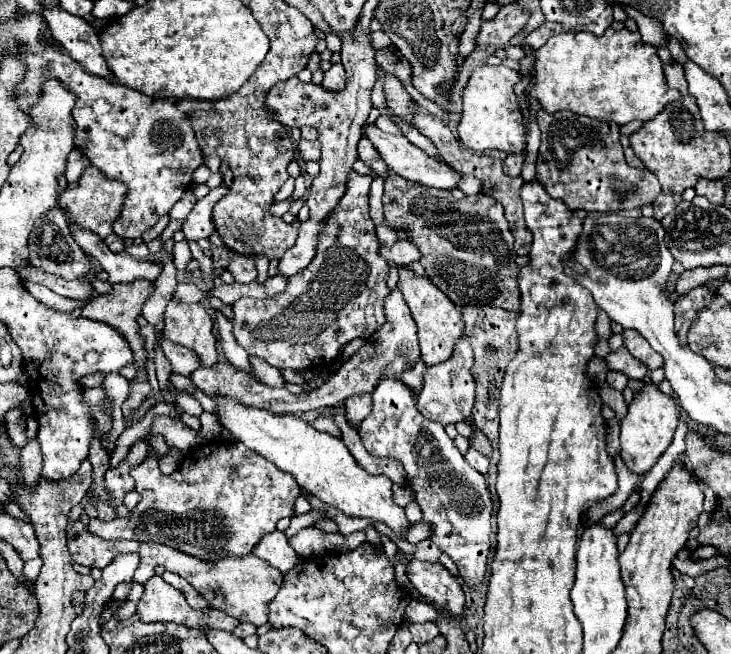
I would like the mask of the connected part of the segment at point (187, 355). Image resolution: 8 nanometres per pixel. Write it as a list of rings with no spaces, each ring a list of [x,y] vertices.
[[[159,334],[161,342],[159,342],[159,350],[167,356],[167,360],[171,362],[173,366],[173,372],[177,374],[191,374],[195,368],[199,368],[199,360],[195,360],[195,354],[189,350],[189,348],[183,348],[183,346],[177,346],[173,342],[169,342],[167,338],[163,338],[163,334]]]

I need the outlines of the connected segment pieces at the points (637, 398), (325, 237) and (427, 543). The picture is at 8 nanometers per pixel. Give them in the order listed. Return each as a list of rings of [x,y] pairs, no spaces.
[[[643,384],[639,392],[635,392],[633,402],[625,418],[621,420],[621,458],[635,474],[645,474],[659,460],[659,456],[667,450],[673,440],[673,432],[679,422],[679,406],[673,396],[667,396],[659,390],[657,384]]]
[[[355,170],[349,172],[347,180],[347,190],[339,204],[329,212],[329,216],[321,224],[319,240],[317,240],[317,252],[311,264],[295,274],[289,276],[287,288],[265,300],[255,300],[255,298],[239,298],[231,308],[233,308],[233,336],[237,344],[247,350],[249,356],[257,356],[265,360],[267,364],[279,368],[279,370],[323,370],[329,368],[341,354],[347,342],[355,338],[367,338],[373,336],[379,326],[385,324],[385,308],[383,302],[387,298],[387,274],[389,274],[389,264],[387,260],[379,254],[379,242],[375,236],[375,224],[369,218],[369,186],[373,178],[363,176]]]
[[[423,540],[423,542],[419,542],[419,548],[417,548],[417,552],[413,556],[417,560],[421,560],[421,562],[433,562],[435,564],[435,562],[439,562],[441,552],[431,540]]]

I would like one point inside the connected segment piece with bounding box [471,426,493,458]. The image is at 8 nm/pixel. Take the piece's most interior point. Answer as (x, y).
(479, 441)

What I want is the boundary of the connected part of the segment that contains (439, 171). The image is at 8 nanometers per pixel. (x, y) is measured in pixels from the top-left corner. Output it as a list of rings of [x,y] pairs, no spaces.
[[[367,126],[367,138],[373,142],[373,146],[379,150],[381,158],[385,160],[385,164],[399,174],[401,178],[413,182],[413,184],[423,184],[423,186],[433,186],[433,188],[455,188],[459,182],[459,174],[455,170],[451,170],[447,164],[441,164],[433,158],[429,158],[423,150],[419,150],[417,146],[413,146],[405,136],[391,136],[381,132],[377,126]]]

